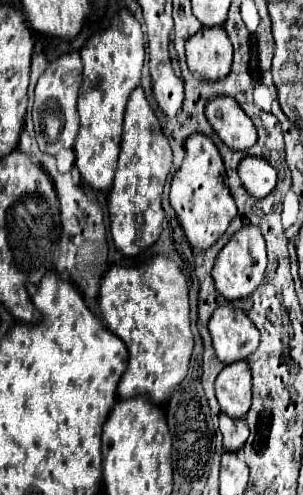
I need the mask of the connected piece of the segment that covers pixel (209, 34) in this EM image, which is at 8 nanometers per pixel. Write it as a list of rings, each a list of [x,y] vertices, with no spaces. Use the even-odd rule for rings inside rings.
[[[202,27],[192,35],[186,41],[186,61],[206,81],[224,79],[232,65],[232,43],[224,27]]]

